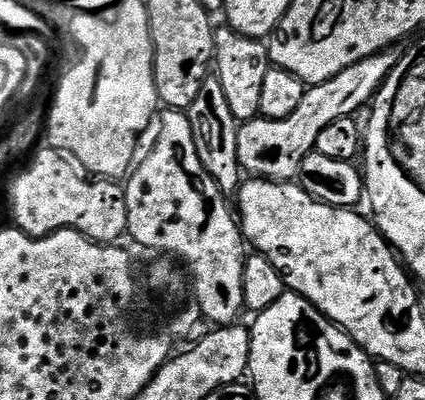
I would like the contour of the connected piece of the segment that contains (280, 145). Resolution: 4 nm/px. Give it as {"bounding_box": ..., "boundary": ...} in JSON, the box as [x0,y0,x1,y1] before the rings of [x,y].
{"bounding_box":[237,48,401,183],"boundary":[[[396,48],[385,49],[347,67],[347,71],[339,71],[339,75],[323,83],[308,86],[299,107],[295,107],[287,119],[267,119],[258,115],[254,121],[244,122],[237,131],[237,158],[242,170],[250,178],[266,181],[289,183],[300,178],[303,159],[307,159],[307,155],[316,150],[319,134],[331,123],[335,123],[335,119],[360,114],[360,109],[364,105],[366,108],[377,96],[381,84],[391,75],[400,58],[401,53]]]}

